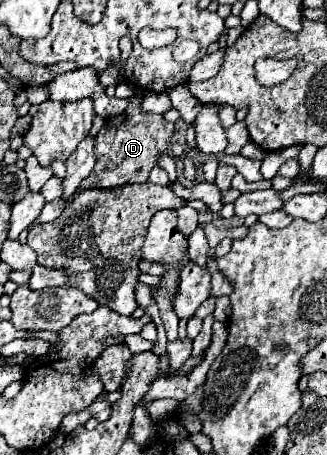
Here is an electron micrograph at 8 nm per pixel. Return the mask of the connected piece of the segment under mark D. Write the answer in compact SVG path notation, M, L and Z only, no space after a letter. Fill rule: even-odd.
M140 99L132 101L128 109L112 119L106 119L106 125L98 131L94 141L96 165L92 173L80 183L80 189L88 187L118 187L124 183L144 183L148 173L154 169L158 153L166 151L168 141L172 141L174 123L162 121L162 115L142 113Z

